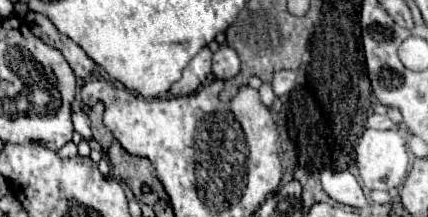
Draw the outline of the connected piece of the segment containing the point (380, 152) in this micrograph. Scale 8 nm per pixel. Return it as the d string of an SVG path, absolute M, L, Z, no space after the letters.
M366 130L356 146L356 164L360 178L368 190L394 190L406 182L410 156L406 150L406 140L398 130Z

